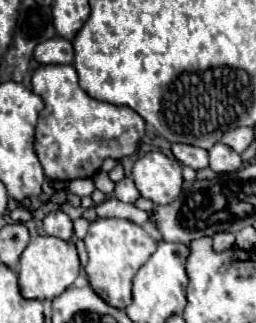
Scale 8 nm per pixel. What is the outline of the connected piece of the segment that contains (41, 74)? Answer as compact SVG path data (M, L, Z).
M52 64L52 66L40 66L32 76L32 92L38 94L44 100L44 110L38 116L36 134L34 134L34 150L38 156L38 162L44 168L44 176L48 180L56 182L70 182L78 178L92 178L106 158L124 158L136 152L136 144L144 136L144 120L140 114L136 114L128 106L116 106L108 102L100 102L90 98L80 86L78 86L78 74L72 64Z

